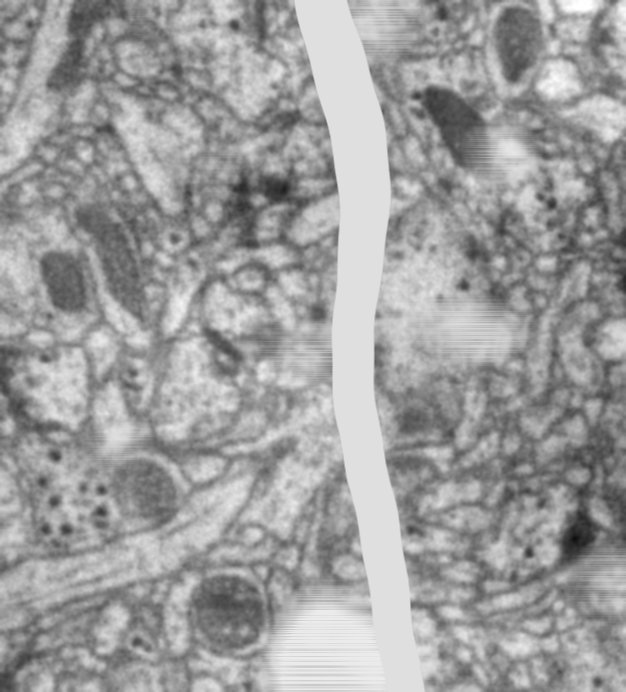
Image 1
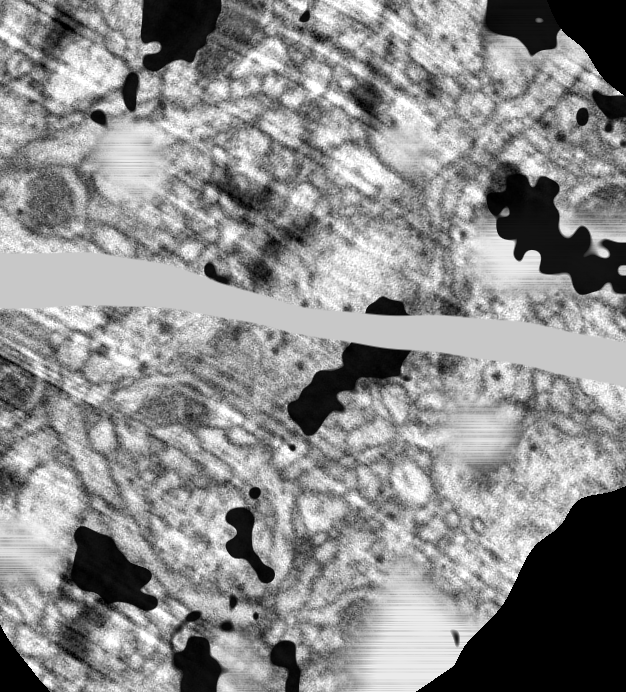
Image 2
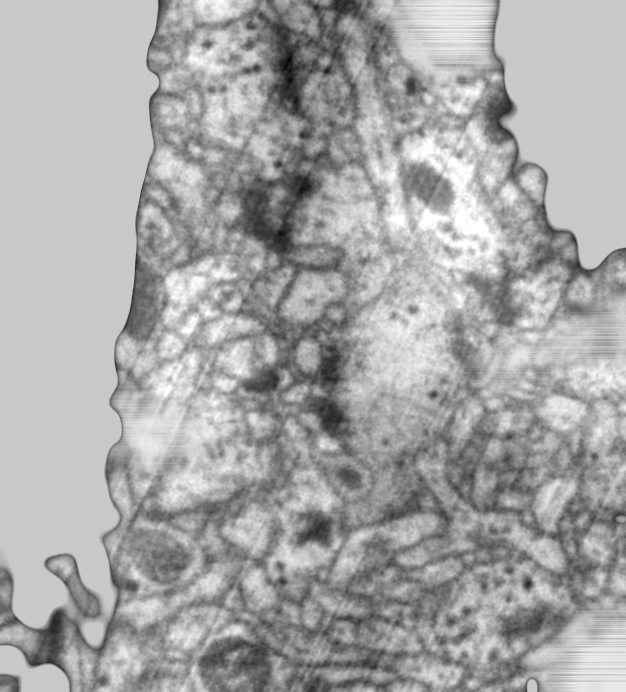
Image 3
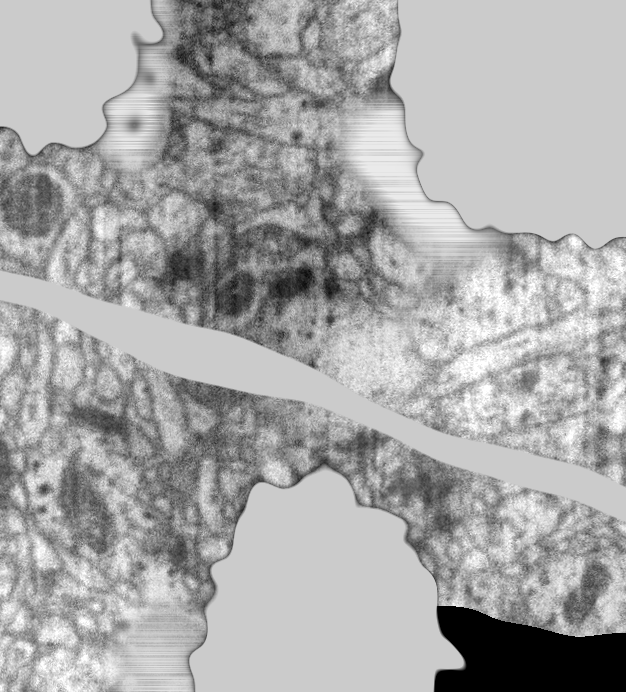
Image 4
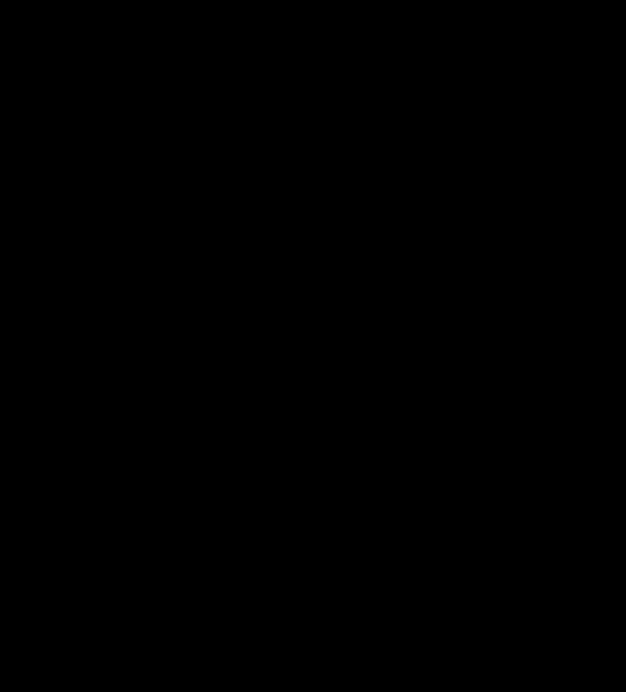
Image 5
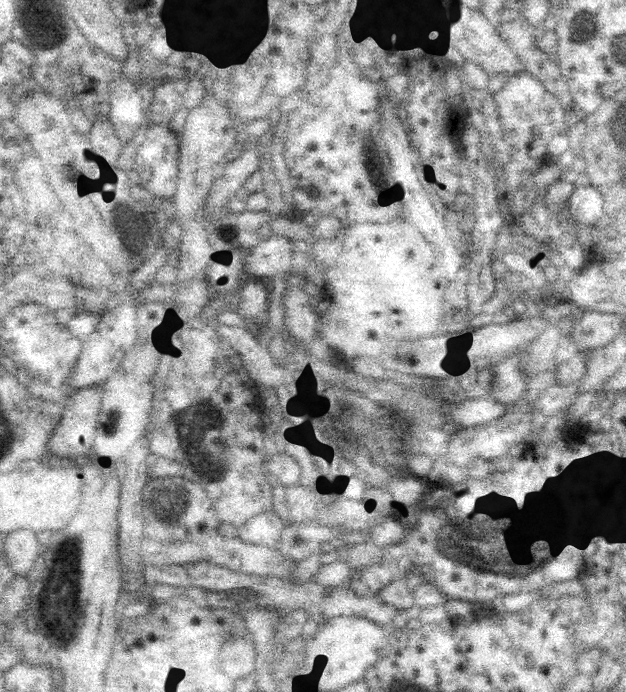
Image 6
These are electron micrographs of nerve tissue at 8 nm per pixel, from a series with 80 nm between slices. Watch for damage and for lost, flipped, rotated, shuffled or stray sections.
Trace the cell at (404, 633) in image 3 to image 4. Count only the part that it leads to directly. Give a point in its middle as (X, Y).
(70, 360)

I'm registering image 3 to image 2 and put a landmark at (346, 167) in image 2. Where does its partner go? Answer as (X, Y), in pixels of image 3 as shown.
(315, 299)

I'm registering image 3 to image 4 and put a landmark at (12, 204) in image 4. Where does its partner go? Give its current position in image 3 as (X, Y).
(233, 691)

